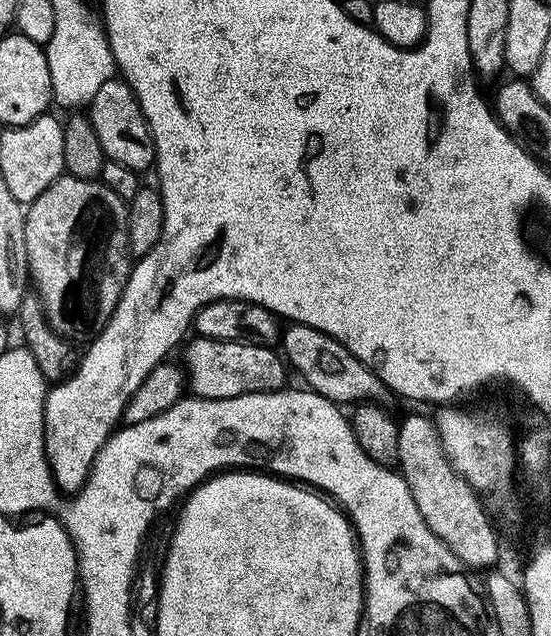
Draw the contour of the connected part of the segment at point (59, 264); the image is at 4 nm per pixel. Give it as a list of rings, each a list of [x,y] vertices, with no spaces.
[[[69,174],[62,175],[47,192],[40,194],[35,204],[26,208],[30,279],[36,295],[42,300],[52,330],[75,346],[93,342],[106,329],[120,306],[132,271],[129,214],[129,203],[112,194],[108,186],[98,180],[81,180]]]

